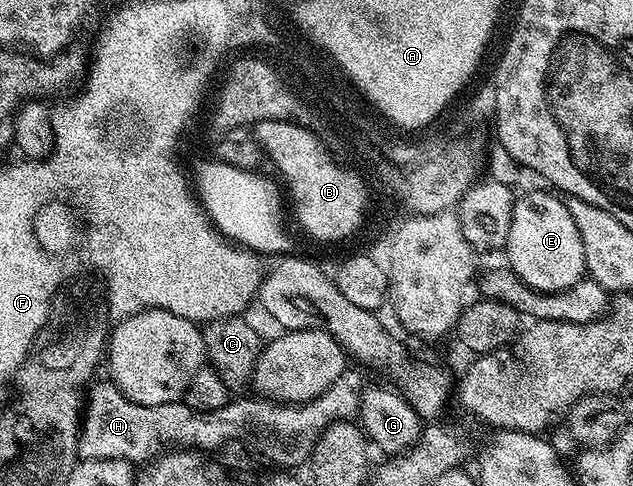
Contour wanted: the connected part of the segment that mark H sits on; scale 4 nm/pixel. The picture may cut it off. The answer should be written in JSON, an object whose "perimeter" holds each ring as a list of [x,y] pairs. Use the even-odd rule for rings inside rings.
{"perimeter":[[[98,380],[89,387],[77,450],[81,459],[126,459],[142,464],[157,457],[165,448],[160,438],[156,438],[156,418],[152,418],[150,405],[131,401],[110,380]]]}

